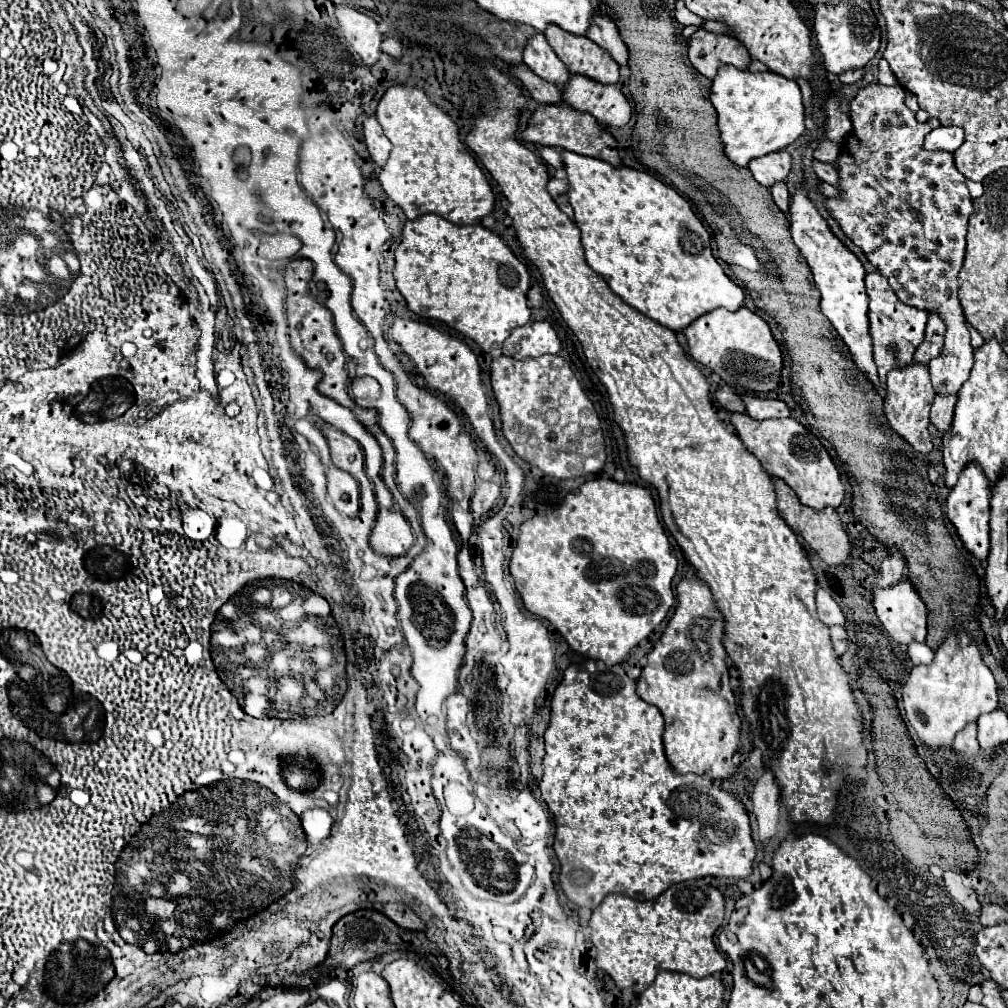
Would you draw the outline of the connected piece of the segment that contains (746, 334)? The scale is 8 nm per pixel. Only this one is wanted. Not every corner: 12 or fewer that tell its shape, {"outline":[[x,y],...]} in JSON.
{"outline":[[746,307],[688,325],[692,359],[740,393],[782,381],[782,349]]}

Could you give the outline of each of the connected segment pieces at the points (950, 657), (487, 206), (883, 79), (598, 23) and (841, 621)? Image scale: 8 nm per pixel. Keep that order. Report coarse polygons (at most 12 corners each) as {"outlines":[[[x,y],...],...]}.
{"outlines":[[[964,629],[912,669],[902,703],[920,741],[948,749],[998,707]],[[392,85],[380,183],[408,219],[472,225],[488,179],[420,87]],[[884,59],[880,61],[878,81],[884,85],[896,85],[896,75]],[[602,13],[586,37],[600,45],[620,67],[628,61],[616,25]],[[822,587],[816,593],[824,625],[846,625],[838,603]]]}

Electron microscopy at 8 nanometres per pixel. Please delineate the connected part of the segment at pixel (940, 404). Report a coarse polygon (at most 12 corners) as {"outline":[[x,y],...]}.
{"outline":[[936,395],[930,421],[940,433],[948,429],[956,395]]}

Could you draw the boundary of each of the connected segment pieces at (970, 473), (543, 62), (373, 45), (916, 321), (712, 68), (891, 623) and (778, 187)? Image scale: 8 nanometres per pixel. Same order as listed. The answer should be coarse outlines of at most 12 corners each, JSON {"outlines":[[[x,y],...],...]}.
{"outlines":[[[966,465],[948,495],[948,519],[962,545],[990,553],[990,487]],[[542,33],[526,45],[524,65],[558,87],[570,79],[566,65]],[[352,7],[336,19],[366,65],[382,53],[378,23]],[[878,271],[864,277],[878,377],[906,367],[928,313],[902,305]],[[698,29],[688,59],[712,79],[726,63],[746,69],[750,53],[736,37]],[[910,579],[872,605],[902,645],[926,639],[928,609]],[[774,183],[770,193],[782,213],[788,213],[790,195],[786,183]]]}

